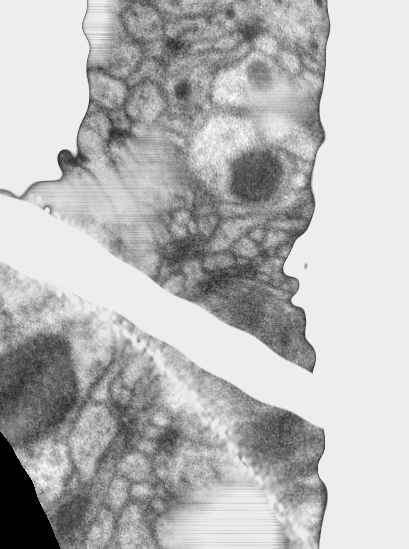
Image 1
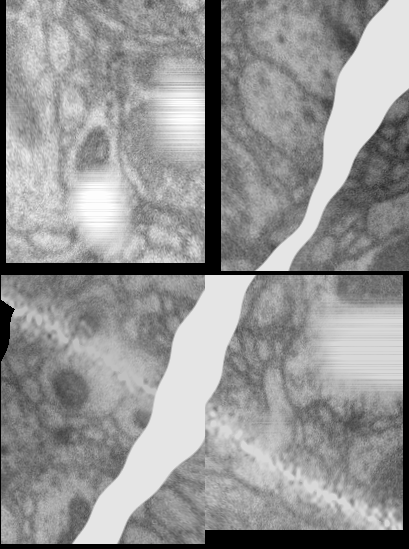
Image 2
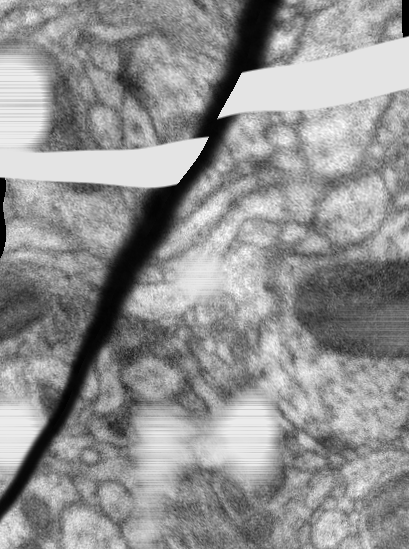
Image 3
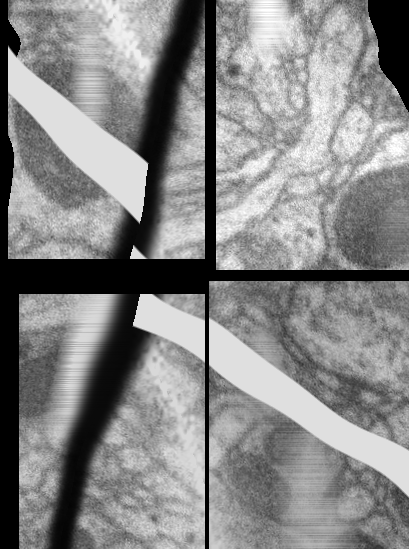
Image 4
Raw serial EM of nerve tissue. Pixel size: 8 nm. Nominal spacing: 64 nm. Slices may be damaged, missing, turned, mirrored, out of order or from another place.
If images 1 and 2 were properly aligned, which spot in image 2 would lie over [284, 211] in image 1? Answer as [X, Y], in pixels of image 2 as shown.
[85, 283]

